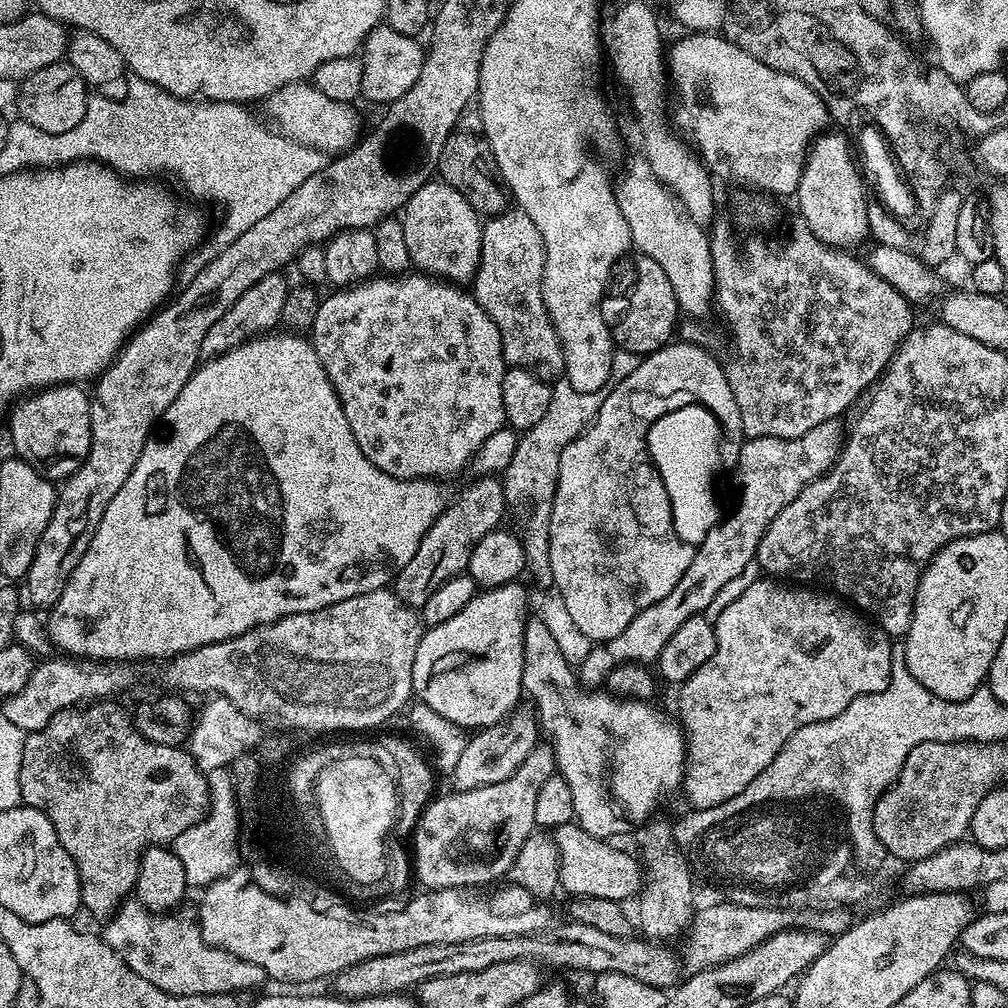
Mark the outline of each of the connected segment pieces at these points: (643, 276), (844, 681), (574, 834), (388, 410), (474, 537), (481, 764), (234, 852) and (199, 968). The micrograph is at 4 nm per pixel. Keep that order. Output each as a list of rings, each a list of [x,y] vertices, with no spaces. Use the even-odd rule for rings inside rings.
[[[636,252],[633,255],[632,268],[636,271],[636,285],[628,296],[628,305],[624,313],[611,325],[612,343],[619,351],[633,352],[638,357],[649,356],[673,339],[672,331],[676,328],[676,316],[681,315],[678,302],[674,298],[674,286],[666,278],[662,266],[654,258]]]
[[[776,578],[763,579],[756,580],[753,584],[752,581],[745,583],[744,588],[738,594],[738,598],[734,598],[734,602],[731,602],[730,606],[727,606],[726,610],[719,614],[714,622],[716,629],[714,654],[678,688],[678,692],[680,692],[678,723],[684,733],[686,745],[682,793],[684,792],[685,798],[692,803],[689,805],[696,810],[713,808],[738,794],[742,794],[742,790],[746,790],[746,786],[750,786],[750,782],[754,782],[754,778],[758,778],[758,774],[762,774],[762,770],[766,770],[766,766],[770,766],[770,762],[774,762],[778,750],[782,750],[784,743],[798,730],[802,730],[802,726],[810,726],[814,722],[822,722],[842,714],[842,710],[846,710],[846,706],[850,706],[850,702],[854,702],[854,698],[865,696],[871,692],[886,690],[886,686],[892,677],[893,641],[885,636],[879,627],[872,626],[872,629],[868,632],[869,621],[860,614],[852,616],[853,609],[843,599],[835,598],[824,590],[813,590],[808,586],[792,587]]]
[[[573,822],[564,824],[561,828],[555,829],[554,839],[556,849],[560,855],[560,888],[569,892],[572,898],[606,898],[607,900],[619,900],[627,902],[632,895],[635,897],[642,888],[642,865],[635,855],[623,852],[620,848],[615,848],[615,843],[599,836],[586,834],[579,824]]]
[[[416,270],[407,274],[377,274],[371,280],[361,280],[359,284],[332,290],[329,296],[325,295],[318,306],[318,314],[314,314],[310,339],[338,394],[338,402],[342,402],[342,414],[346,414],[346,422],[350,422],[350,430],[354,430],[354,438],[358,441],[362,454],[366,454],[366,458],[370,458],[370,462],[374,462],[378,470],[390,474],[395,480],[441,478],[440,476],[448,476],[451,472],[467,469],[486,438],[490,438],[490,434],[494,434],[499,428],[505,427],[502,378],[506,365],[502,354],[502,338],[490,314],[486,314],[486,310],[482,310],[471,291],[463,287]]]
[[[481,475],[476,478],[473,484],[466,485],[457,494],[456,501],[453,504],[451,501],[445,507],[443,514],[432,523],[430,530],[426,530],[418,550],[414,550],[414,558],[410,558],[410,562],[406,562],[406,566],[402,566],[402,570],[396,573],[394,581],[396,597],[409,604],[412,608],[423,609],[426,598],[430,598],[430,594],[434,594],[434,590],[438,590],[438,586],[442,586],[442,582],[461,575],[467,569],[470,558],[474,554],[474,545],[482,538],[486,538],[486,534],[490,534],[501,527],[503,520],[500,519],[504,516],[504,506],[506,506],[506,499],[503,486],[495,475]]]
[[[517,711],[503,723],[495,724],[492,728],[477,731],[467,737],[462,758],[459,759],[458,766],[454,767],[450,774],[451,787],[455,791],[465,792],[466,790],[478,790],[478,786],[494,786],[496,782],[506,782],[506,778],[510,778],[519,770],[522,762],[526,762],[530,750],[534,750],[538,743],[538,737],[536,737],[536,732],[538,736],[538,720],[531,711],[528,712]]]
[[[231,778],[216,780],[216,784],[208,785],[208,810],[197,824],[188,830],[182,830],[170,847],[176,853],[178,862],[182,862],[182,870],[186,870],[186,882],[197,890],[203,890],[218,878],[229,876],[241,863],[241,828],[240,814],[237,811],[235,790]]]
[[[129,898],[117,908],[116,913],[107,921],[102,931],[102,939],[134,974],[146,978],[158,990],[175,996],[193,996],[202,994],[248,994],[251,988],[265,983],[262,966],[246,962],[225,948],[210,946],[200,933],[200,921],[185,910],[171,912],[149,912],[145,904],[135,898]]]

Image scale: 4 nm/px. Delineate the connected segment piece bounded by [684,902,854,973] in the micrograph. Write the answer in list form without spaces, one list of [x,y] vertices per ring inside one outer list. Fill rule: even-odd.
[[[723,902],[724,904],[712,904],[709,908],[702,907],[695,913],[694,919],[687,929],[688,945],[684,948],[684,960],[688,963],[687,971],[689,973],[700,972],[704,968],[713,968],[719,964],[730,962],[734,958],[742,958],[742,954],[746,954],[750,950],[754,950],[754,946],[758,946],[762,942],[766,942],[766,938],[770,938],[779,932],[785,932],[787,928],[807,928],[814,932],[822,932],[829,938],[835,938],[841,932],[852,927],[854,916],[848,910],[800,910],[793,911],[791,908],[758,908],[750,903],[744,902]]]

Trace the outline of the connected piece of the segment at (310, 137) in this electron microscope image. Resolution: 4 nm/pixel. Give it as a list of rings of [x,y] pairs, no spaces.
[[[308,82],[287,84],[282,89],[269,101],[269,111],[283,125],[283,135],[289,140],[325,154],[343,154],[356,147],[362,131],[360,116],[352,104],[334,102],[334,98],[326,98]]]

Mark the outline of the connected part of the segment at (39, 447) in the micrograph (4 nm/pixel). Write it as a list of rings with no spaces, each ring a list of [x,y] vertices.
[[[73,382],[39,389],[15,401],[7,417],[12,427],[12,448],[16,451],[13,453],[53,482],[63,482],[77,472],[90,450],[92,402],[89,393],[80,388],[83,387]]]

